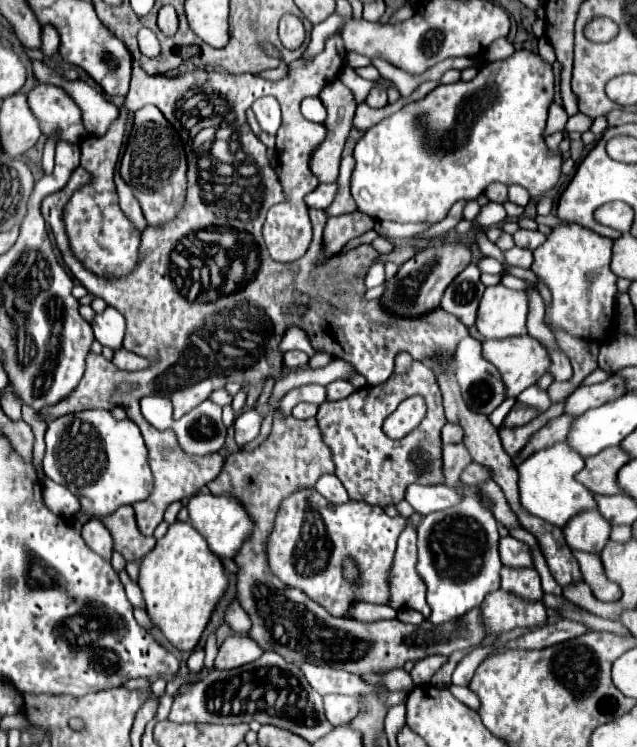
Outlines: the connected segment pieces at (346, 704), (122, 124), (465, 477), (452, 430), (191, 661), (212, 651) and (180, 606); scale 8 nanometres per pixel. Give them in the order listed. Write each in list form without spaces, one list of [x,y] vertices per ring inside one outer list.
[[[330,694],[330,696],[324,696],[324,706],[326,706],[326,718],[330,720],[332,726],[344,726],[358,714],[356,696]]]
[[[122,104],[118,118],[110,124],[104,136],[90,134],[80,140],[80,150],[82,150],[80,166],[92,176],[92,180],[86,186],[78,188],[78,192],[68,200],[62,214],[70,248],[74,250],[82,266],[100,278],[122,278],[130,274],[138,262],[140,232],[136,232],[134,224],[122,214],[114,186],[114,168],[124,142],[128,114],[130,112],[126,104]]]
[[[472,462],[472,464],[462,472],[460,480],[466,482],[466,484],[474,484],[474,486],[476,486],[476,484],[482,484],[482,482],[490,480],[490,470],[488,470],[486,466],[482,466],[482,464]]]
[[[448,422],[448,424],[442,428],[442,442],[444,442],[444,444],[462,442],[462,426]]]
[[[194,650],[188,658],[188,668],[190,672],[200,672],[204,666],[204,650]]]
[[[210,634],[208,640],[206,640],[206,666],[212,670],[214,668],[214,658],[216,658],[216,652],[218,652],[218,646],[216,646],[216,634]]]
[[[174,522],[142,558],[138,586],[152,624],[166,636],[166,640],[178,650],[194,650],[216,602],[228,586],[228,578],[220,558],[208,548],[204,536],[196,532],[190,522]]]

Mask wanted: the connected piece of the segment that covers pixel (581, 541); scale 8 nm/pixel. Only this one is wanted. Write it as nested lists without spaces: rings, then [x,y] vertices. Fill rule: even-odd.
[[[588,510],[574,516],[574,520],[568,520],[564,528],[564,540],[568,548],[590,554],[600,554],[608,542],[608,536],[610,522],[604,520],[598,510]]]

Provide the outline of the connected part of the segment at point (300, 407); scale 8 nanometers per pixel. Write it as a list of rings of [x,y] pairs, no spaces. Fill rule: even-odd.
[[[300,402],[300,404],[296,404],[296,406],[294,406],[292,416],[294,416],[294,418],[302,418],[302,420],[306,420],[306,418],[314,418],[314,416],[316,416],[316,410],[318,410],[318,406],[316,406],[316,404]]]

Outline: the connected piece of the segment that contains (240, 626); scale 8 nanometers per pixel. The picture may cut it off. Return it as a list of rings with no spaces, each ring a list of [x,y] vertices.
[[[234,600],[226,612],[224,612],[224,622],[236,632],[236,634],[248,634],[250,630],[250,618],[248,614],[242,610],[242,606]]]

